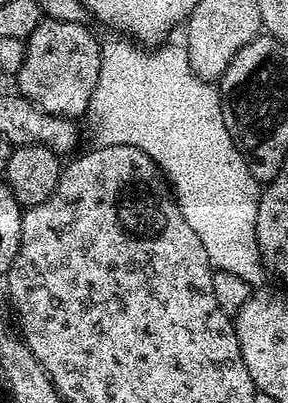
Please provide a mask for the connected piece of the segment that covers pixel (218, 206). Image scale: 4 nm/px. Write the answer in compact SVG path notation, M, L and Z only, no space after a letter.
M128 39L116 40L120 41L105 44L100 51L102 67L90 106L95 144L129 145L146 151L146 155L156 161L170 182L186 223L190 223L198 239L202 239L202 247L206 247L206 255L213 270L230 271L230 275L238 275L238 279L260 283L256 281L266 277L256 242L256 220L262 185L252 178L245 154L240 152L236 140L226 127L219 88L213 82L203 81L190 67L187 48L180 46L179 49L176 45L168 45L169 43L148 48Z

